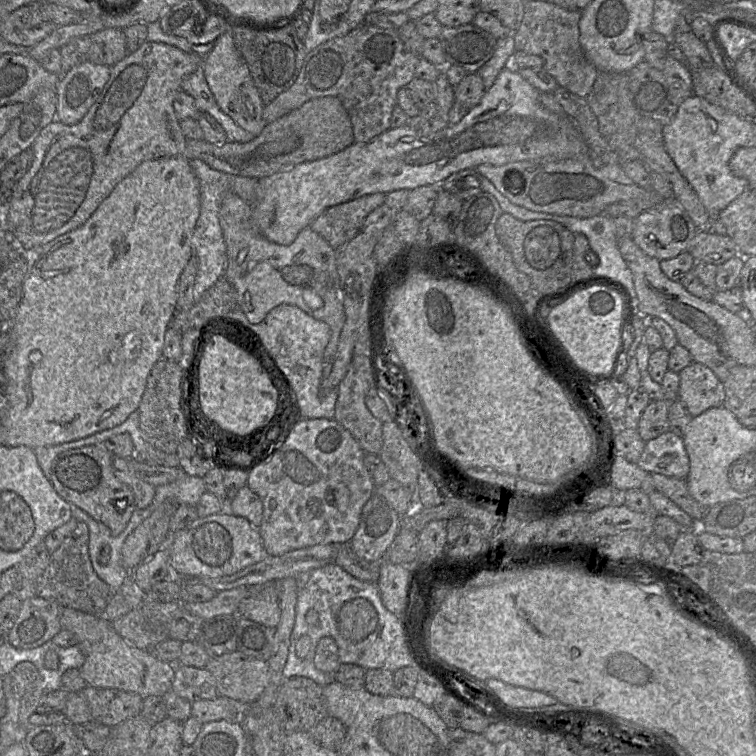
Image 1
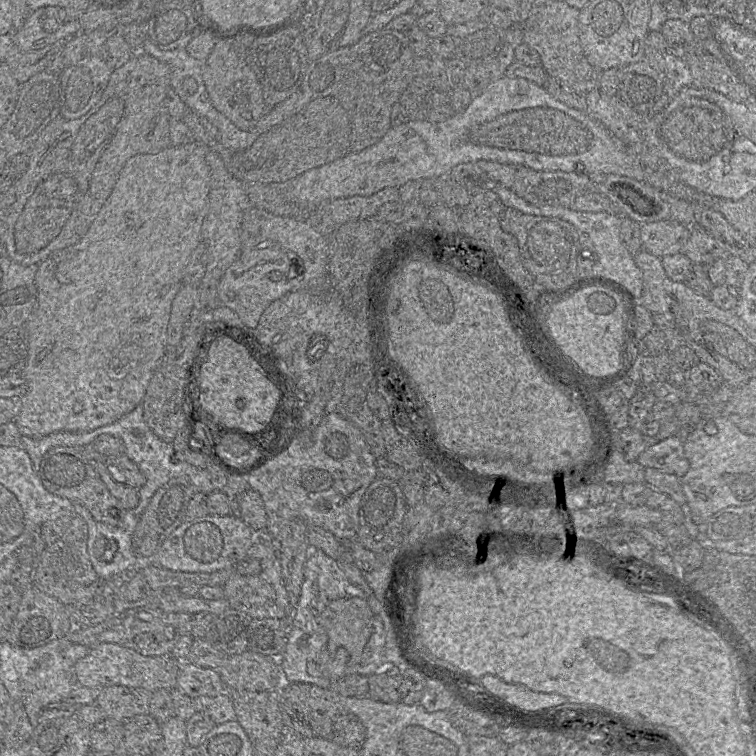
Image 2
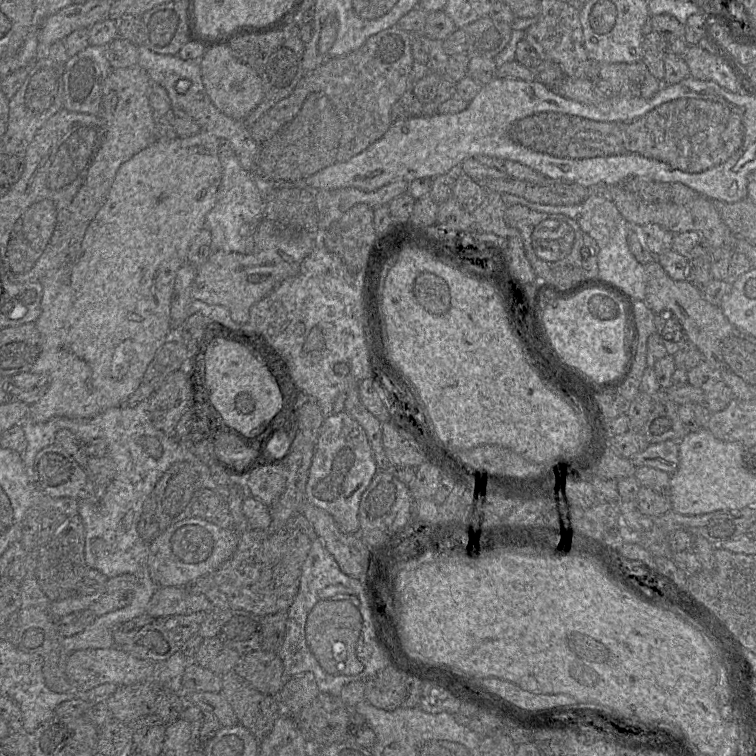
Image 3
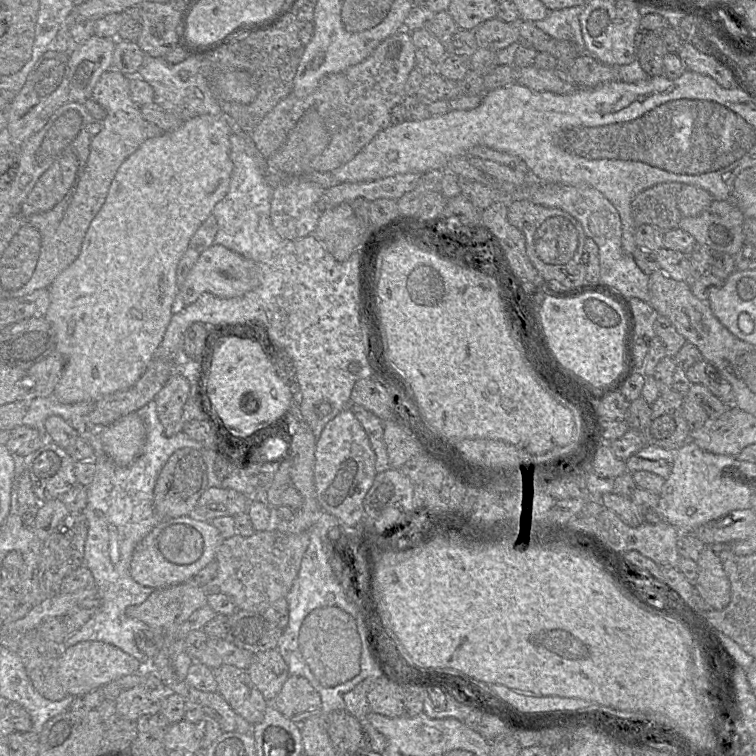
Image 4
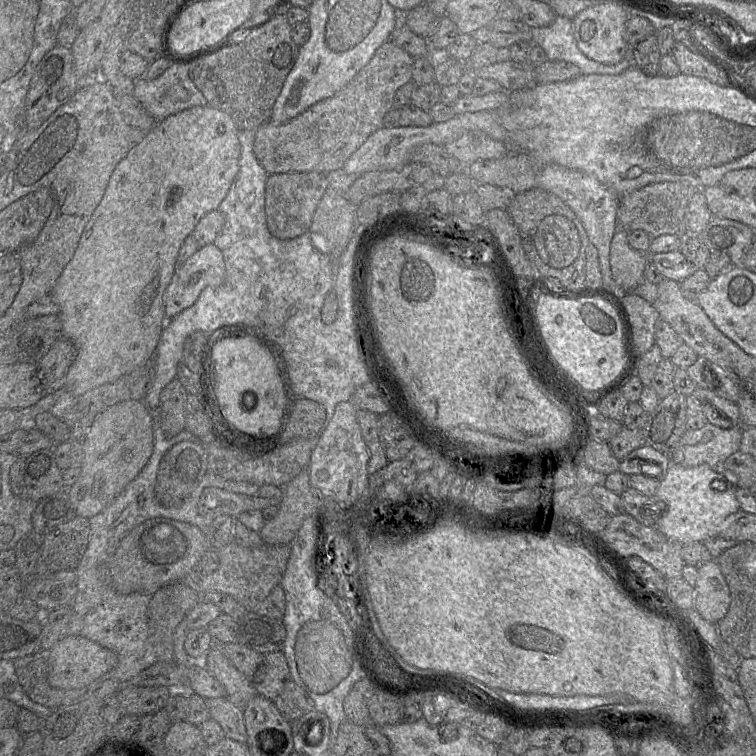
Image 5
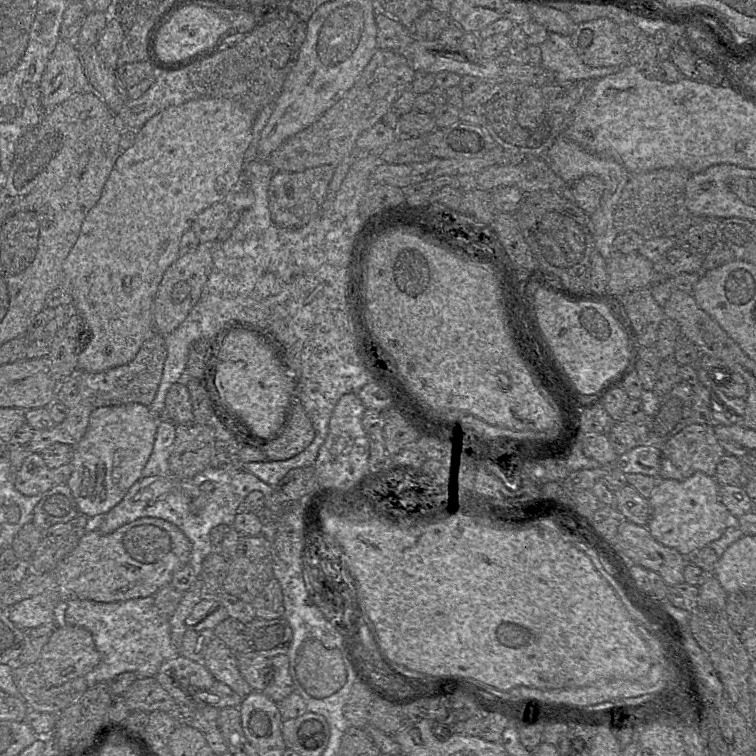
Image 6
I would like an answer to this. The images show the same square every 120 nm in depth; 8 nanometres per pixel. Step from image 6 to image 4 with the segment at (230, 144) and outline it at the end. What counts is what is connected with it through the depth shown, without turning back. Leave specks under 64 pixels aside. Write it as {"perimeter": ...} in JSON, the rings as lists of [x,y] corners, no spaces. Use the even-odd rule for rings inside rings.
{"perimeter":[[[200,115],[182,122],[175,130],[164,132],[162,135],[146,139],[140,147],[131,154],[118,168],[110,185],[108,195],[99,212],[92,220],[84,237],[81,251],[77,259],[60,273],[48,287],[50,305],[44,315],[51,323],[56,339],[56,353],[64,360],[62,376],[52,396],[64,404],[80,402],[95,402],[105,395],[132,387],[144,374],[155,357],[155,351],[162,342],[163,336],[170,323],[171,317],[179,306],[177,266],[182,256],[189,248],[191,237],[200,225],[212,214],[215,205],[228,193],[233,162],[230,158],[230,136],[234,132],[236,122],[225,115]]]}

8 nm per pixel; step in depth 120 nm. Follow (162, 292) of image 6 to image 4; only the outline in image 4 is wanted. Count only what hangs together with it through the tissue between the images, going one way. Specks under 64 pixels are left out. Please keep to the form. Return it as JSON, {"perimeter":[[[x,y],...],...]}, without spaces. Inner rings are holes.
{"perimeter":[[[213,244],[199,254],[199,258],[178,289],[179,306],[194,303],[203,293],[220,298],[242,296],[260,284],[260,267],[253,261],[218,244]]]}

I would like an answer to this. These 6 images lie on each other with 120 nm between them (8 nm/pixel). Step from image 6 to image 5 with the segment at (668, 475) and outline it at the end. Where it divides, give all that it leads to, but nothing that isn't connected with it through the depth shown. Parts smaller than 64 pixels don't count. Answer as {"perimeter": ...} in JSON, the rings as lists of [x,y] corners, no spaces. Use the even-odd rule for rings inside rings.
{"perimeter":[[[707,423],[700,429],[689,429],[669,455],[671,464],[683,467],[707,464],[716,472],[721,471],[724,473],[723,463],[730,455],[739,450],[742,432],[743,426],[721,428],[711,423]]]}

